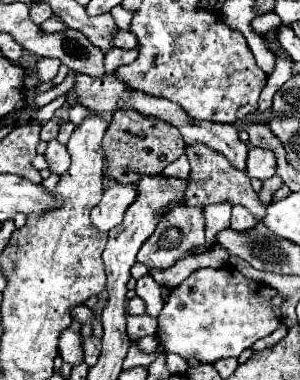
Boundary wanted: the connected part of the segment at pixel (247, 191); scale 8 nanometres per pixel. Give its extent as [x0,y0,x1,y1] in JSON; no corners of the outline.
[182,144,266,220]

